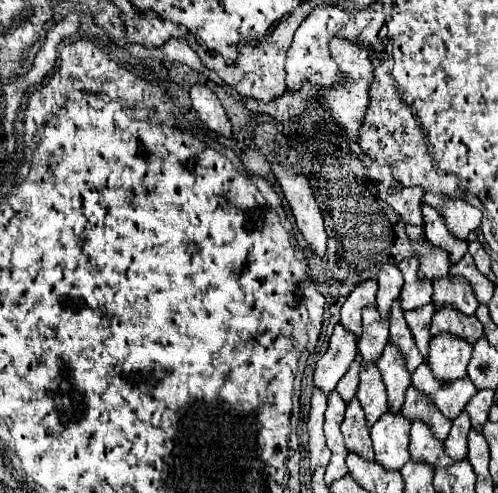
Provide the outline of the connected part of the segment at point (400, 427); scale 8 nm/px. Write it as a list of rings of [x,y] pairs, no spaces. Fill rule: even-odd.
[[[386,411],[372,427],[370,427],[370,437],[374,443],[374,453],[376,461],[388,469],[400,469],[408,459],[408,441],[410,441],[410,419],[404,419],[404,415],[398,411],[392,415],[392,411]]]

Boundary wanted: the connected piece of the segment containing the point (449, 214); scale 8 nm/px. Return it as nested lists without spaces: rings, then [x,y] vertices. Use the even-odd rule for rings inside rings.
[[[428,191],[424,195],[424,203],[432,205],[446,221],[448,229],[452,231],[452,235],[456,235],[458,239],[466,239],[472,231],[476,231],[480,227],[480,219],[482,219],[482,213],[468,205],[464,199],[456,197],[446,197],[446,195],[440,195],[440,193],[434,193],[434,191]]]

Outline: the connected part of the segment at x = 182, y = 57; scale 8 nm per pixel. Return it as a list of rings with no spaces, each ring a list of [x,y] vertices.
[[[172,37],[172,39],[168,39],[168,43],[164,45],[164,55],[166,55],[166,59],[170,59],[170,61],[182,61],[182,63],[190,65],[192,69],[196,69],[196,71],[204,73],[206,77],[210,77],[214,83],[224,85],[222,79],[220,79],[214,71],[210,71],[208,67],[204,67],[204,63],[200,61],[200,57],[194,53],[194,49],[188,45],[188,41],[182,39],[182,37]]]

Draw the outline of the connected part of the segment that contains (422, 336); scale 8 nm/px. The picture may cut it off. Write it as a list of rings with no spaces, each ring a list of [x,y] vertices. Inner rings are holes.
[[[428,303],[416,311],[404,313],[404,319],[408,321],[408,327],[414,335],[414,341],[416,341],[416,345],[424,357],[428,355],[428,347],[430,347],[430,339],[432,339],[428,327],[430,327],[430,319],[432,319],[434,311],[436,311],[436,307],[432,307],[432,303]]]

